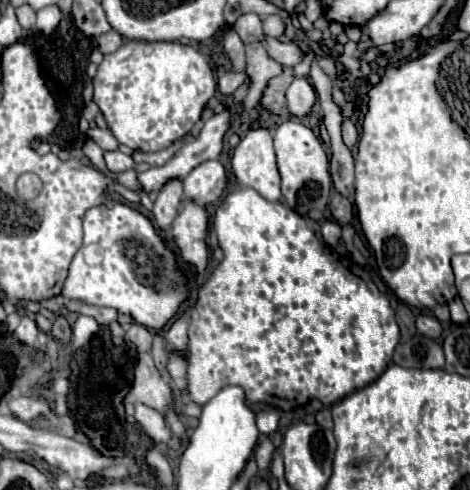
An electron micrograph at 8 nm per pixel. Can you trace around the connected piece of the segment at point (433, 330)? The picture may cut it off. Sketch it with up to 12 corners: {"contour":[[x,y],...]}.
{"contour":[[419,315],[415,325],[421,335],[439,339],[441,323],[433,315]]}

